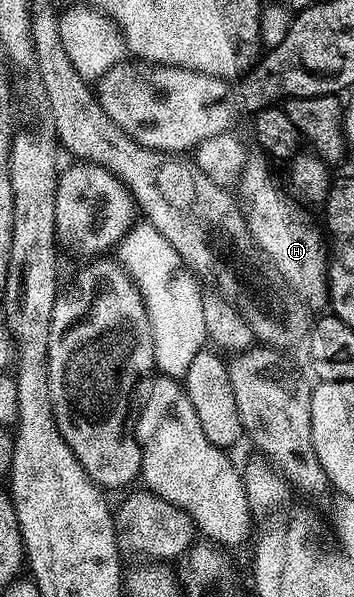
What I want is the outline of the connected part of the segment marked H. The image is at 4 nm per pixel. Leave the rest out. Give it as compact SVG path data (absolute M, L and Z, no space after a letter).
M262 154L257 155L249 155L248 162L236 185L240 211L247 222L251 238L260 252L268 257L269 263L275 271L291 286L292 292L308 309L316 310L316 308L325 307L328 304L328 258L330 255L325 237L322 235L321 229L320 232L316 229L311 218L302 212L300 208L302 206L288 192L287 195L276 182L270 172L269 159Z

